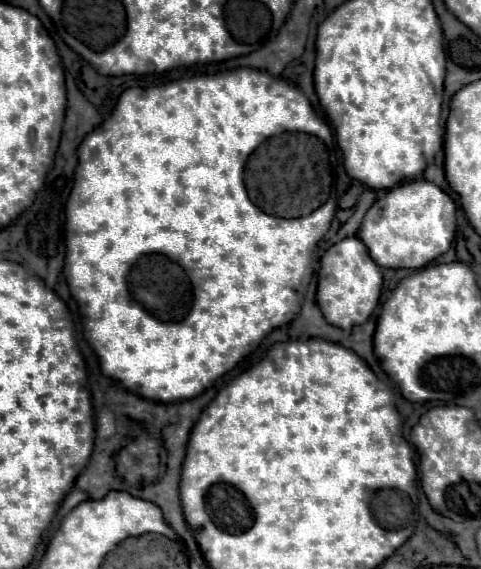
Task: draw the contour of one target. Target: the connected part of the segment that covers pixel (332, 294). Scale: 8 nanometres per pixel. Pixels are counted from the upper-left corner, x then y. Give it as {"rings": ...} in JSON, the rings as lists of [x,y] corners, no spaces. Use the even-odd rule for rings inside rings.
{"rings":[[[357,236],[343,238],[333,244],[321,258],[321,270],[317,274],[316,300],[325,320],[339,328],[353,328],[367,322],[381,297],[381,270],[371,260],[367,246]]]}

